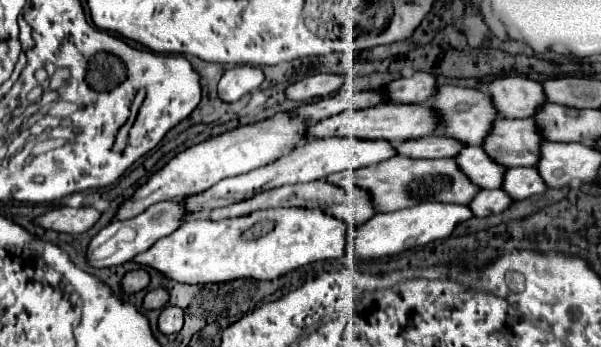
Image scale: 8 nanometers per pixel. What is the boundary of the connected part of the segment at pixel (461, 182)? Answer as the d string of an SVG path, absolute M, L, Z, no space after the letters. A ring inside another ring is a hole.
M396 157L396 159L388 159L388 163L378 163L376 167L364 167L356 171L342 171L336 175L328 175L326 181L346 189L370 191L378 211L396 211L424 201L468 205L480 193L480 185L472 183L472 179L458 167L456 159Z

